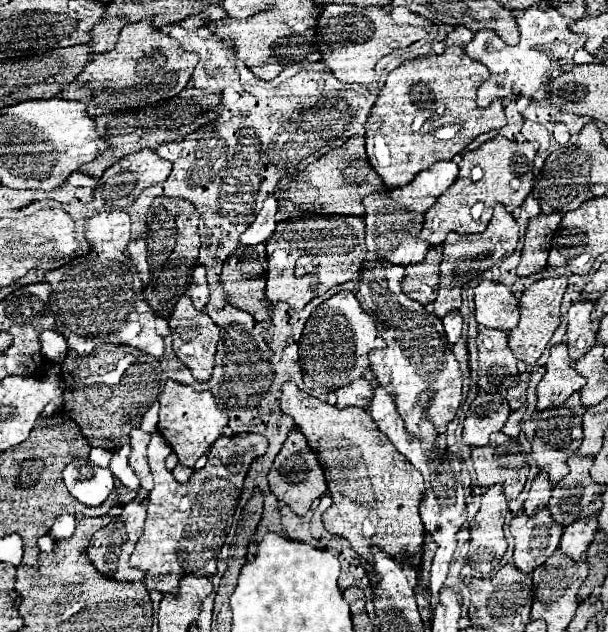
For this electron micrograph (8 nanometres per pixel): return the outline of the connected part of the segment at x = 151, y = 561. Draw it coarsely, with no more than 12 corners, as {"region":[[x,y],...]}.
{"region":[[152,434],[131,554],[147,590],[213,576],[261,434],[221,436],[181,484]]}

